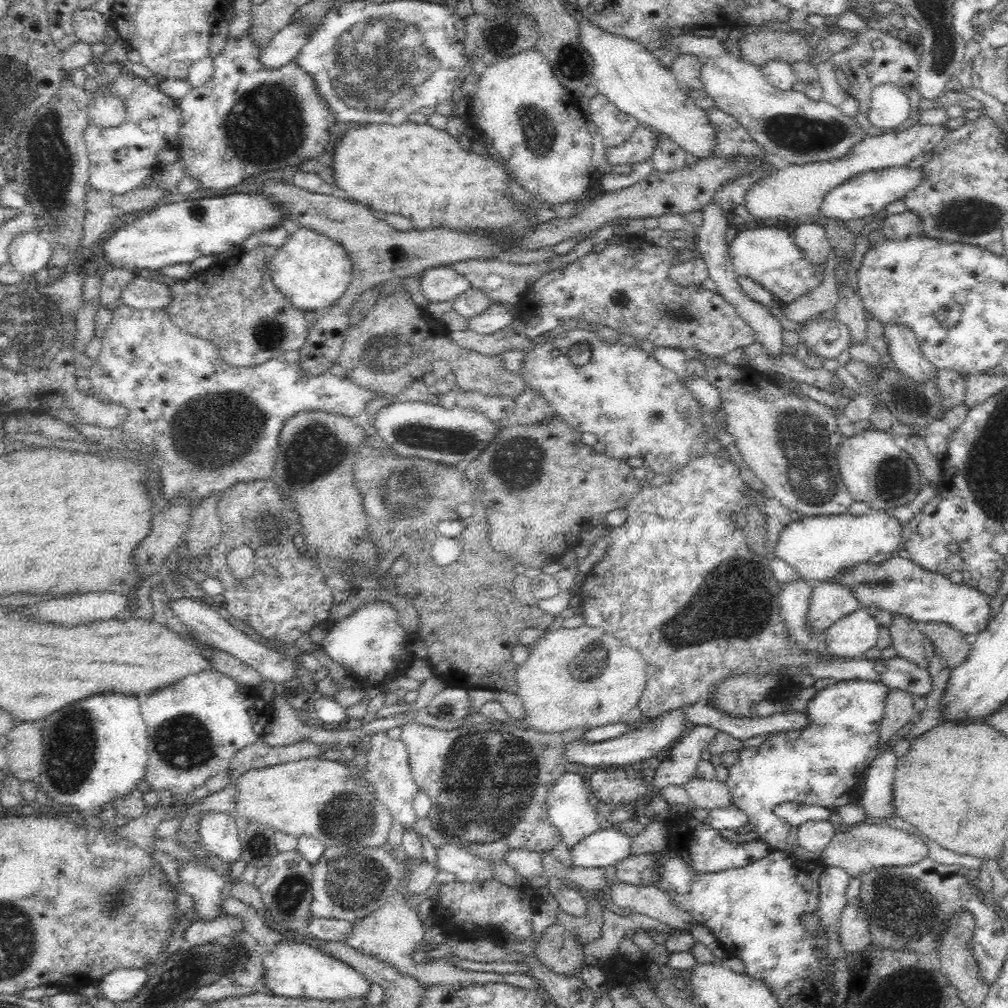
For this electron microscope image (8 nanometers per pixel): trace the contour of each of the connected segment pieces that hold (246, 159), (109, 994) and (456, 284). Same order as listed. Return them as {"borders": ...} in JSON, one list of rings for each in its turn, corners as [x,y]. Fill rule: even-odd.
{"borders":[[[[248,31],[240,38],[228,39],[220,53],[213,58],[212,79],[204,86],[192,88],[179,101],[179,160],[185,176],[196,179],[200,188],[230,188],[258,172],[285,169],[302,160],[314,160],[322,156],[328,146],[330,124],[334,124],[336,119],[319,98],[314,80],[294,61],[280,70],[265,70],[258,63],[258,54],[260,49],[248,39]]],[[[114,969],[95,982],[100,996],[113,1003],[128,1000],[144,986],[148,980],[148,970],[142,969]]],[[[432,267],[422,272],[421,290],[424,299],[430,302],[453,301],[466,292],[471,282],[450,267]]]]}

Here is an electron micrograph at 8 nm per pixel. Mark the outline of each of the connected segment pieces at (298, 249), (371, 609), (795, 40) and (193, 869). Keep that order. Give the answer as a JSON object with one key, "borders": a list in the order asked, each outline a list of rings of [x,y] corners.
{"borders":[[[[293,227],[284,246],[277,249],[270,267],[271,279],[278,290],[311,317],[328,310],[353,279],[353,264],[346,249],[334,239],[306,227]]],[[[387,603],[366,604],[352,616],[338,623],[331,623],[328,634],[320,647],[328,656],[351,670],[352,676],[362,682],[389,682],[403,675],[414,657],[405,631],[397,624],[396,610]]],[[[760,30],[742,35],[736,47],[740,48],[739,58],[760,67],[770,61],[782,61],[792,66],[806,58],[810,50],[808,39],[798,33]]],[[[180,861],[177,870],[177,877],[181,887],[192,896],[193,907],[196,914],[202,920],[210,920],[220,915],[222,910],[222,888],[224,879],[212,870],[200,863],[192,861]]]]}

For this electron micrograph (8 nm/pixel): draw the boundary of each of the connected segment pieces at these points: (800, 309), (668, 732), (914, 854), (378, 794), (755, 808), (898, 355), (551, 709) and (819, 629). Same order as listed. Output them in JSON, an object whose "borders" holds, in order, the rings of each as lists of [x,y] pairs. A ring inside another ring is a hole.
{"borders":[[[[830,249],[826,258],[824,280],[809,293],[803,294],[796,302],[791,302],[787,308],[790,320],[806,322],[825,310],[833,310],[840,300],[837,283],[834,280],[834,270],[837,265],[836,250]]],[[[678,706],[654,717],[646,719],[638,728],[626,732],[601,743],[586,744],[584,741],[575,740],[566,745],[564,754],[569,764],[584,764],[584,766],[612,766],[612,764],[632,764],[640,760],[655,757],[658,752],[668,746],[674,745],[689,730],[686,728],[687,716],[683,712],[685,706]]],[[[871,822],[854,827],[849,832],[834,834],[834,838],[820,854],[828,867],[843,868],[851,878],[858,878],[868,870],[882,866],[908,866],[924,860],[930,852],[926,842],[918,834],[893,829],[888,825],[872,825]]],[[[380,732],[362,737],[356,745],[367,750],[367,763],[363,778],[374,791],[375,800],[382,802],[382,805],[390,810],[394,822],[402,824],[408,830],[413,830],[418,819],[413,800],[420,790],[410,772],[404,743],[400,739],[394,741],[385,732]]],[[[867,680],[831,681],[830,686],[826,686],[826,688],[819,692],[814,692],[814,696],[810,698],[808,705],[802,711],[802,713],[808,717],[808,726],[806,726],[806,728],[802,728],[802,730],[774,732],[771,734],[770,738],[764,740],[761,745],[750,744],[748,748],[743,748],[736,763],[729,768],[729,775],[725,783],[729,788],[732,804],[736,805],[736,808],[739,808],[748,817],[749,822],[754,825],[755,831],[759,835],[759,839],[765,841],[772,850],[787,850],[787,839],[789,838],[788,831],[790,830],[791,825],[774,813],[774,808],[779,804],[782,804],[782,802],[794,802],[803,806],[823,806],[832,811],[839,806],[846,806],[852,802],[852,798],[849,797],[850,790],[854,788],[854,784],[856,784],[862,774],[868,770],[870,762],[872,762],[872,760],[876,758],[876,754],[878,754],[880,725],[885,711],[885,701],[888,692],[889,689],[881,682]]],[[[890,323],[883,326],[883,335],[890,350],[888,357],[894,362],[897,370],[918,383],[930,379],[935,381],[939,370],[924,358],[919,342],[910,327],[900,323]]],[[[583,624],[578,628],[547,630],[530,646],[532,652],[526,662],[516,670],[516,694],[522,700],[524,720],[539,733],[552,734],[573,728],[606,726],[624,721],[626,716],[639,705],[647,684],[647,662],[633,648],[603,629]]],[[[828,581],[814,583],[808,607],[807,628],[818,636],[859,608],[853,592]]]]}

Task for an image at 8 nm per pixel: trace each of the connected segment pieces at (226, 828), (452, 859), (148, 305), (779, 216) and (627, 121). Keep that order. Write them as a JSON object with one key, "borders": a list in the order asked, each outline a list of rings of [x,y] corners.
{"borders":[[[[210,811],[200,814],[198,834],[201,843],[224,862],[238,861],[242,846],[237,824],[229,813]]],[[[448,843],[442,847],[436,847],[436,865],[440,871],[452,872],[458,881],[480,882],[480,880],[492,879],[490,862],[475,855],[464,847]]],[[[135,276],[121,292],[124,305],[134,309],[164,309],[170,302],[170,289],[161,278]]],[[[914,126],[906,131],[890,130],[881,136],[865,137],[852,146],[841,158],[822,160],[822,162],[806,162],[806,164],[788,164],[774,173],[760,178],[744,196],[746,211],[758,222],[776,222],[776,220],[792,219],[792,227],[816,223],[820,202],[826,192],[834,190],[843,181],[873,170],[884,170],[894,167],[904,167],[921,153],[928,154],[944,139],[946,127]]],[[[598,94],[590,100],[590,123],[595,124],[603,137],[605,147],[621,146],[627,142],[639,124],[633,117],[623,114],[604,96]]]]}

